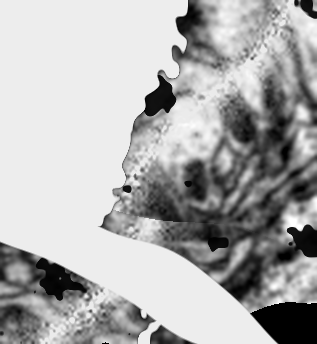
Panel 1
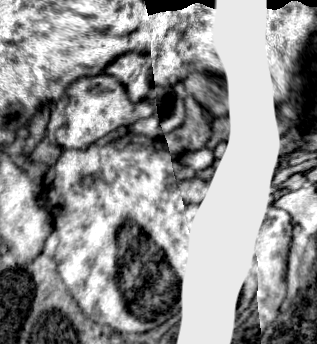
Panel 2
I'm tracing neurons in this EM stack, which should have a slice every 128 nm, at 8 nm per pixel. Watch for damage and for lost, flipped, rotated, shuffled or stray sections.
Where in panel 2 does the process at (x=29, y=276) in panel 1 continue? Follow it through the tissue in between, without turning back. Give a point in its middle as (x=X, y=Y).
(x=25, y=227)

